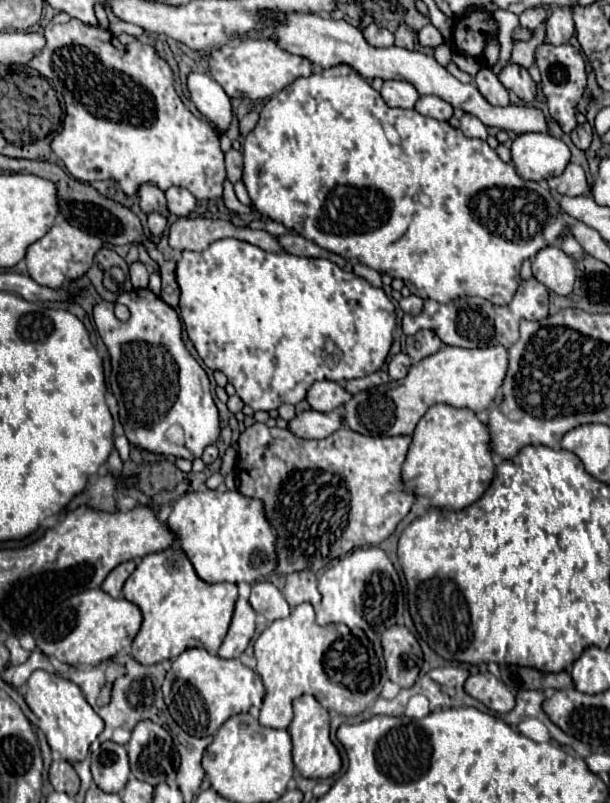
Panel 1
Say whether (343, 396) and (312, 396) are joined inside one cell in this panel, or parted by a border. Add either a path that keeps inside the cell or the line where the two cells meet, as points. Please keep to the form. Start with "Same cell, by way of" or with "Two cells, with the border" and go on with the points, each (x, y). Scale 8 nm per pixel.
Same cell, by way of (321, 403)

